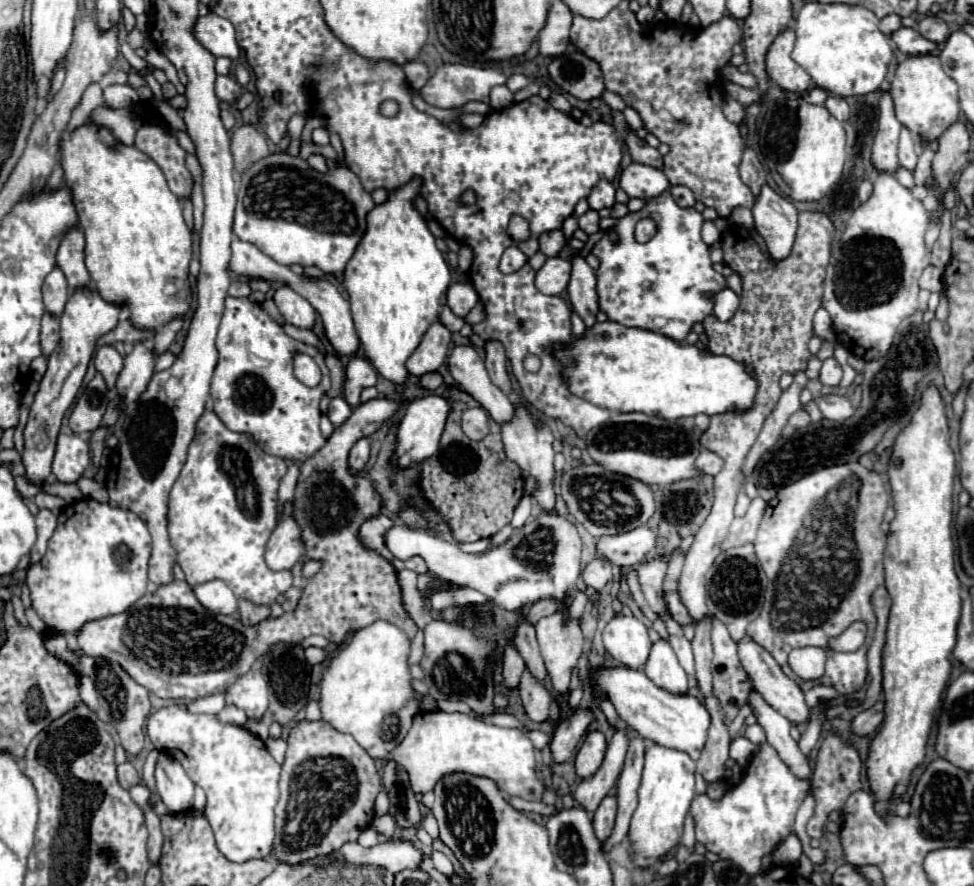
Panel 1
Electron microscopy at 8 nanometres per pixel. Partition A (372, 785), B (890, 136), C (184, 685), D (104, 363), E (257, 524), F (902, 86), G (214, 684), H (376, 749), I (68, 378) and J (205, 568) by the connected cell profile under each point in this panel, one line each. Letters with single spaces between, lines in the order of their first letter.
A
B
C G
D
E J
F
H
I

